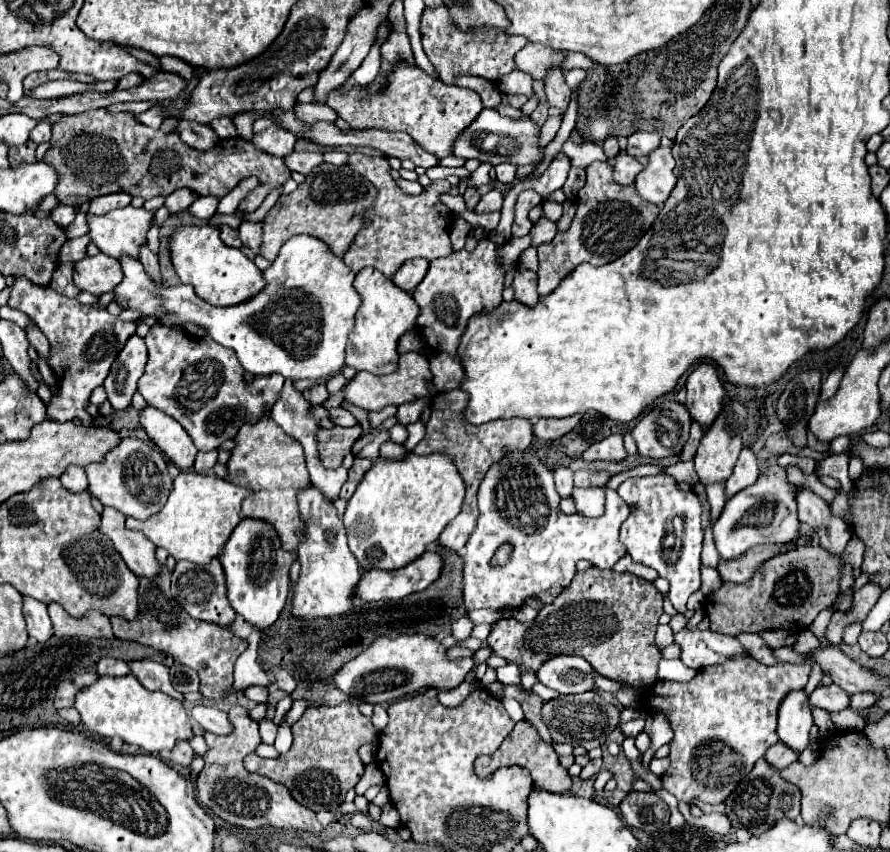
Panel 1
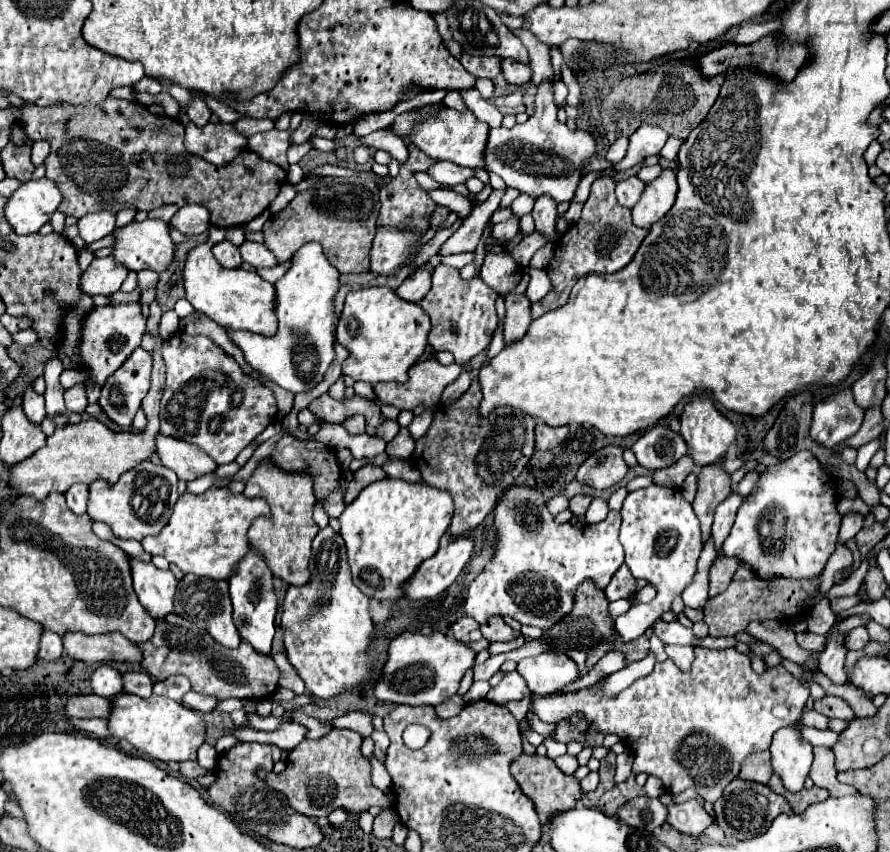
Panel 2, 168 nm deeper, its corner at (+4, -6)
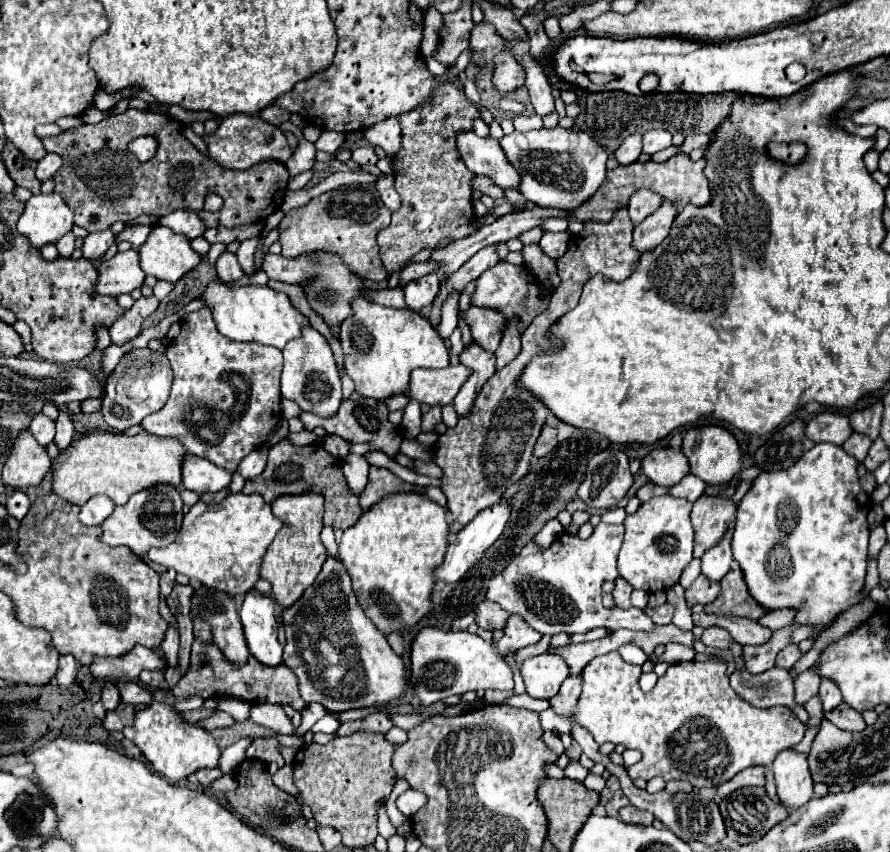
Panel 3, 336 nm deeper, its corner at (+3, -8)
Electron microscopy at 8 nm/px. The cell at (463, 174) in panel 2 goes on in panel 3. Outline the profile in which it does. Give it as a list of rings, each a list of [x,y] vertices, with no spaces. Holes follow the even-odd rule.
[[[475,175],[473,177],[473,191],[483,191],[485,195],[489,195],[489,197],[503,197],[503,189],[501,187],[497,187],[489,177],[485,177],[485,175]]]

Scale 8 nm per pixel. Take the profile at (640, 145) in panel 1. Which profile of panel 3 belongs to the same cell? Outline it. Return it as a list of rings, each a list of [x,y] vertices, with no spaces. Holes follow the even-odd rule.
[[[651,129],[643,135],[643,153],[653,155],[657,151],[663,151],[667,147],[671,147],[671,133],[665,129]]]

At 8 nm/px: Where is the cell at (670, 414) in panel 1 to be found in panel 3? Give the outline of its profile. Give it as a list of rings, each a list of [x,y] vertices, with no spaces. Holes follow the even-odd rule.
[[[655,447],[643,461],[643,473],[657,485],[675,485],[689,473],[689,461],[681,455],[681,449]]]

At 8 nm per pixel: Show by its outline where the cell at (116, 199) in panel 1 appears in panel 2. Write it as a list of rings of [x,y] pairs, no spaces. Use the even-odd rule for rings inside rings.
[[[88,213],[78,221],[78,229],[80,229],[80,237],[86,241],[86,245],[90,245],[92,241],[98,241],[106,235],[110,235],[116,227],[116,213]]]

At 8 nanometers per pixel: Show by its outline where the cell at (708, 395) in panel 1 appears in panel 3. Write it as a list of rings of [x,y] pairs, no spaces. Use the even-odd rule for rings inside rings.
[[[703,425],[697,429],[687,429],[683,433],[683,453],[689,459],[691,473],[701,477],[709,485],[727,483],[733,475],[741,471],[741,451],[739,443],[727,429],[719,425]]]

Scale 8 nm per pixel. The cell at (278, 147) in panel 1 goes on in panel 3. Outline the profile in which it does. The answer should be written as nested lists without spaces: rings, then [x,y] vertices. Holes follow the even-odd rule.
[[[323,131],[321,137],[315,141],[315,147],[317,151],[335,153],[343,141],[345,141],[345,135],[339,135],[337,131]]]

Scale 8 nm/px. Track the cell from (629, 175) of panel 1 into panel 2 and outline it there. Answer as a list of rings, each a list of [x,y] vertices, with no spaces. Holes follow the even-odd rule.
[[[630,177],[630,179],[626,179],[626,181],[616,183],[616,197],[618,197],[620,205],[632,209],[632,207],[638,203],[644,187],[646,187],[646,185],[644,185],[638,177]]]

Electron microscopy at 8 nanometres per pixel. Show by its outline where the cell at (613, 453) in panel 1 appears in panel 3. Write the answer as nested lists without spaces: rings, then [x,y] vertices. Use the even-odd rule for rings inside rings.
[[[605,449],[593,455],[577,495],[595,509],[617,507],[633,485],[629,461],[623,451]]]

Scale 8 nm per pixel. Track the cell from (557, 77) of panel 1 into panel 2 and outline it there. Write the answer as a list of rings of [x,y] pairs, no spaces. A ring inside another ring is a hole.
[[[514,29],[512,33],[522,41],[522,45],[530,53],[530,67],[534,73],[532,83],[540,85],[542,81],[552,81],[552,63],[550,63],[550,55],[548,55],[548,45],[542,43],[540,39],[536,39],[526,29]]]

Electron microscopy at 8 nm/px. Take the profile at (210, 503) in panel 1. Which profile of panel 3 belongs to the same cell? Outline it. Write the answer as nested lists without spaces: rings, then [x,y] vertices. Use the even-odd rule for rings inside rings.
[[[231,493],[219,503],[195,503],[183,517],[181,531],[169,547],[155,547],[147,557],[167,569],[187,575],[207,587],[229,595],[243,595],[259,579],[259,563],[283,523],[271,513],[271,505],[261,495]]]

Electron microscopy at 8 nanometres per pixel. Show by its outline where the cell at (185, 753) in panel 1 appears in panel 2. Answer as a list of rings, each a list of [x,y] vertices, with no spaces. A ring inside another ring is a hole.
[[[184,761],[184,763],[180,763],[180,773],[182,773],[182,777],[186,777],[186,779],[196,779],[196,777],[208,773],[208,771],[202,769],[202,767],[200,767],[198,763],[194,763],[194,761]]]

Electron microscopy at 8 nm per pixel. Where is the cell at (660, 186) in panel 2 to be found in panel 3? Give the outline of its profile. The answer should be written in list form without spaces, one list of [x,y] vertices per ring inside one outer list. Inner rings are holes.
[[[663,199],[661,207],[657,211],[653,211],[653,215],[649,215],[649,219],[643,219],[639,225],[635,225],[633,247],[639,253],[657,247],[667,237],[675,215],[677,215],[677,211],[673,211],[673,205],[667,199]]]

